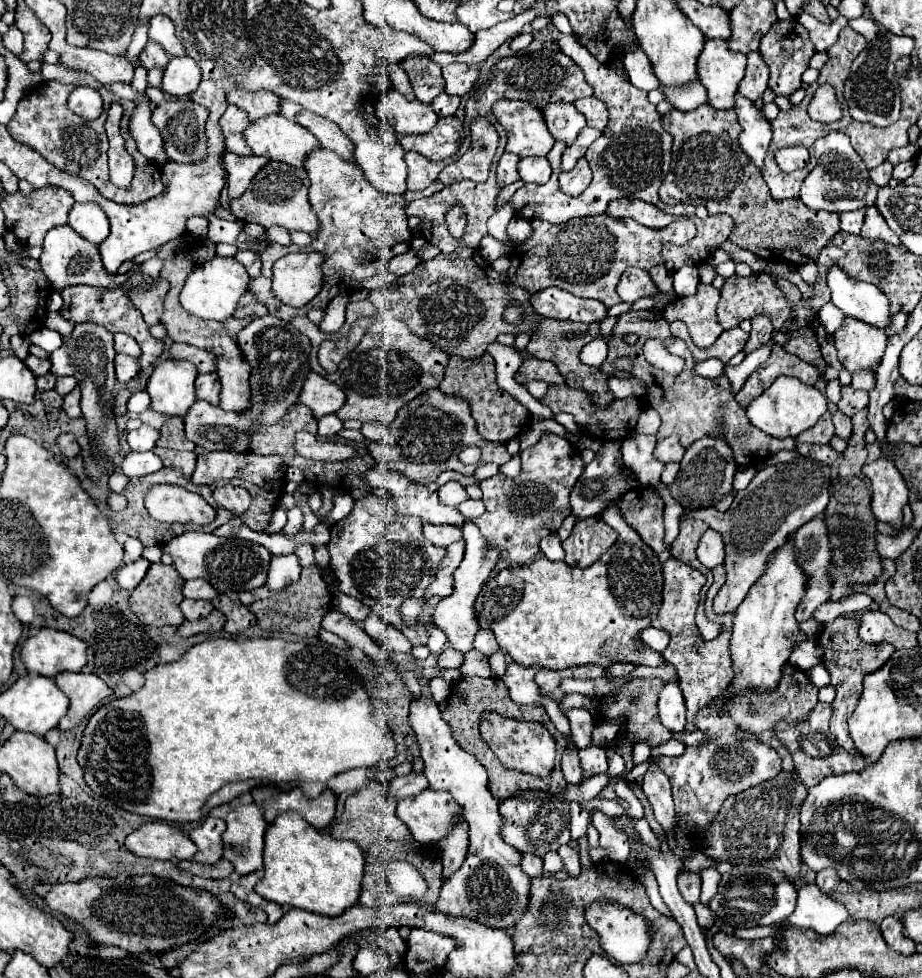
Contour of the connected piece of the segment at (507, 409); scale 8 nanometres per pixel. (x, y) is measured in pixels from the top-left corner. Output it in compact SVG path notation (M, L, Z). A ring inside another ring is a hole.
M487 352L481 358L473 358L473 360L463 360L459 356L451 356L449 364L445 368L445 378L439 388L443 394L461 396L467 402L471 402L471 416L477 422L479 434L489 442L507 444L521 432L523 424L527 422L527 410L515 398L511 398L505 390L501 390L497 386L495 360Z

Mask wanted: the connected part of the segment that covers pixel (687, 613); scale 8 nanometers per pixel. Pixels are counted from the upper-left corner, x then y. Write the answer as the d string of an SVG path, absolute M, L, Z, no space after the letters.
M669 558L663 564L663 574L665 574L665 588L663 588L663 604L659 608L657 618L653 620L653 626L663 628L671 634L671 642L663 652L665 662L673 664L677 670L677 682L681 686L683 698L685 698L685 706L687 706L687 720L693 722L695 714L703 708L709 706L719 694L725 692L725 688L731 684L735 672L731 668L731 652L729 652L729 638L731 638L731 622L733 622L733 614L725 614L725 616L715 616L721 618L723 622L723 632L711 640L705 642L699 636L699 630L695 626L695 610L699 604L699 592L707 582L707 576L701 574L699 570L695 570L693 566Z

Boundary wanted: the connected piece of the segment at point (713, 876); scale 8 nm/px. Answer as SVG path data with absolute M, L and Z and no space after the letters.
M707 868L701 872L703 878L703 892L701 892L701 904L709 904L709 900L717 894L717 884L719 884L719 872L715 868Z

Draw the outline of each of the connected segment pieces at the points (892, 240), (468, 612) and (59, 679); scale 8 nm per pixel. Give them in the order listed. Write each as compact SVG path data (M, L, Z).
M875 206L867 208L867 216L865 216L865 224L861 228L861 236L863 238L869 238L869 240L881 240L881 242L899 246L895 232L889 230L889 226L883 220L883 216L877 214L877 208Z
M465 520L465 524L461 524L461 532L463 538L467 542L465 546L465 558L461 562L461 566L455 572L455 584L453 584L453 594L443 598L433 612L433 624L443 630L443 634L447 636L447 642L451 648L461 650L461 652L469 652L473 648L473 638L479 630L477 624L477 616L475 616L475 600L477 594L481 592L481 586L487 582L491 570L495 568L495 564L499 562L499 552L497 548L491 548L483 536L479 536L479 528L473 524L473 520Z
M59 672L55 676L55 684L71 700L67 716L59 720L61 730L75 728L83 718L89 718L93 712L97 712L113 694L113 690L101 682L99 676L85 672Z

